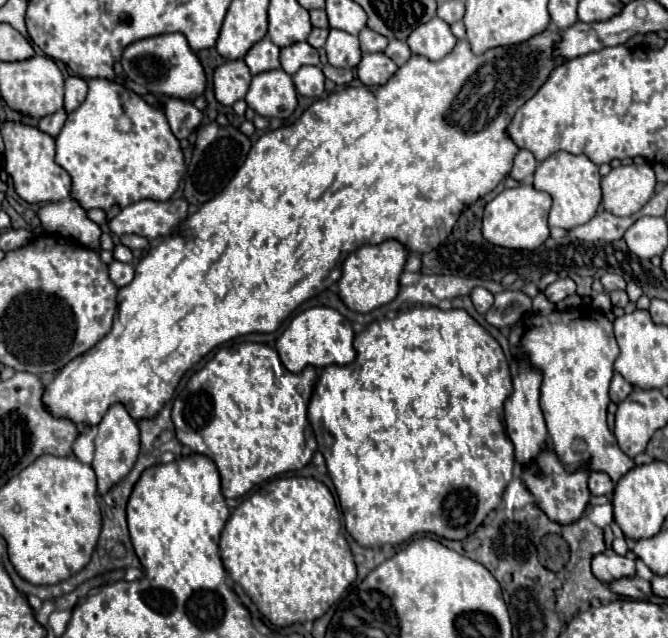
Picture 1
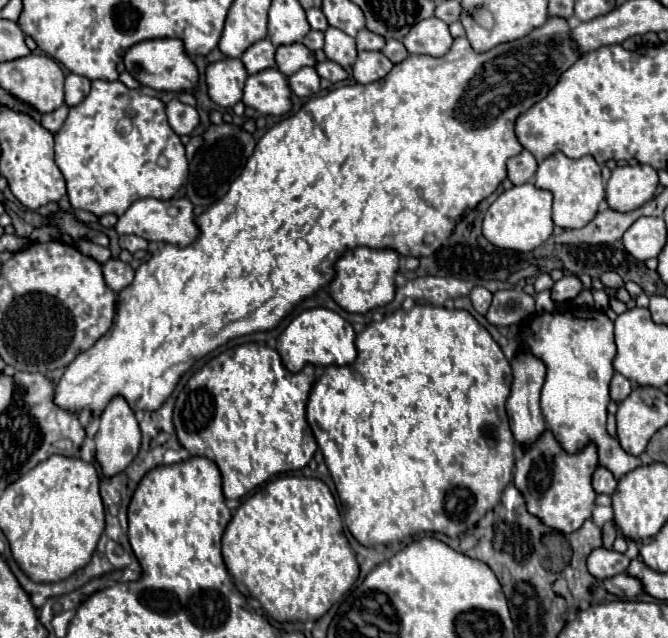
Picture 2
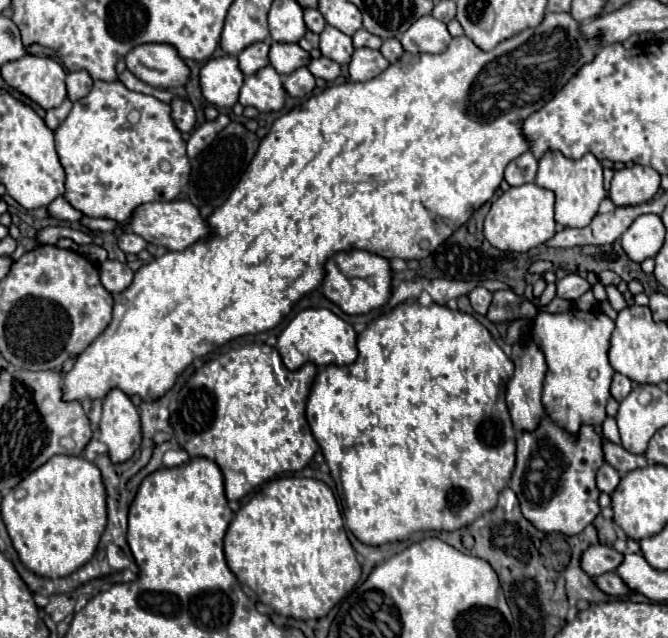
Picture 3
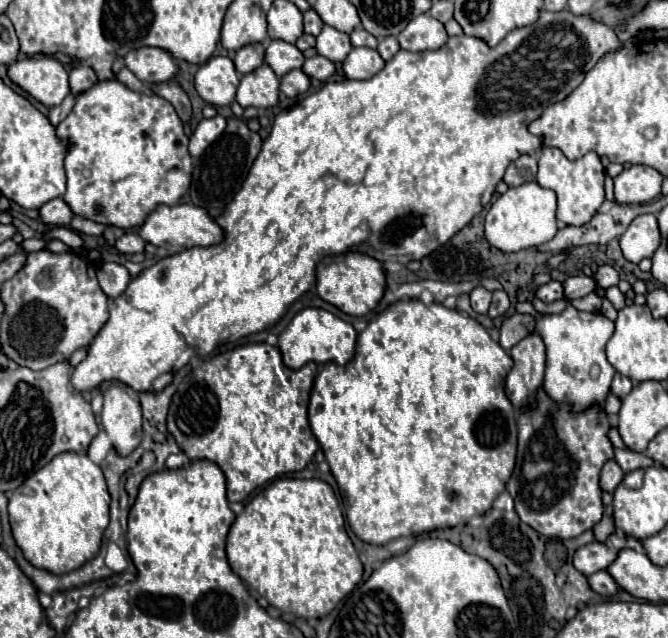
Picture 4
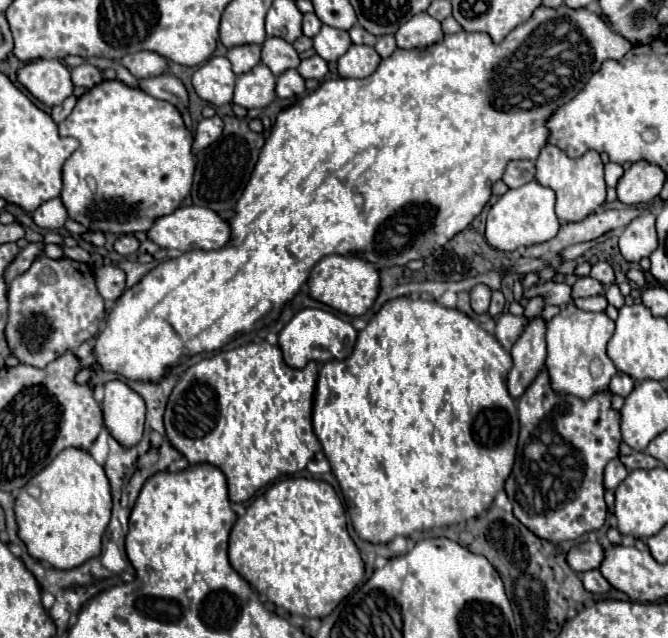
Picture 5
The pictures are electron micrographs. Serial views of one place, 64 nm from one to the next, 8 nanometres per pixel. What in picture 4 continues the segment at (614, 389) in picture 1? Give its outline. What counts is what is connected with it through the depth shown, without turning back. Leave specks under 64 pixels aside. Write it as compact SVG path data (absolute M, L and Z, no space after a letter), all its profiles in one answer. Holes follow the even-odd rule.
M616 374L612 380L612 394L616 394L618 398L624 398L630 390L632 390L632 380L624 374Z

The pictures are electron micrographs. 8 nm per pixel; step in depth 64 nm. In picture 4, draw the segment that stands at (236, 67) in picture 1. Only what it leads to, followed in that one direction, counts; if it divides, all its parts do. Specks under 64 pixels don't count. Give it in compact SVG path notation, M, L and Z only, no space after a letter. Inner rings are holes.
M212 56L206 64L202 64L194 76L196 92L214 106L228 106L234 102L236 88L240 84L240 76L228 56Z

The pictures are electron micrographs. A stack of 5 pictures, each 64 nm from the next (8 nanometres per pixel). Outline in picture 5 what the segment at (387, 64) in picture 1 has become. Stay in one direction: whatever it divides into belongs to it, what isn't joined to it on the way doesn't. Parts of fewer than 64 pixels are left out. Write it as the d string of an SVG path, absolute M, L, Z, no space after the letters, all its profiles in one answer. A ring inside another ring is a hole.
M352 44L344 56L338 60L338 74L342 78L366 78L380 62L378 52L366 44Z

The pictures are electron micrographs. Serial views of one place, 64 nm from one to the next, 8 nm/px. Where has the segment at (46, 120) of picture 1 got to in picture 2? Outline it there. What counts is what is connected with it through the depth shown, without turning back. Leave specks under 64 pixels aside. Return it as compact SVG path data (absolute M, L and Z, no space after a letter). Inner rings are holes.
M62 104L62 106L60 106L60 108L56 108L54 112L44 114L40 124L42 124L44 128L48 128L48 130L54 134L54 132L64 124L64 120L66 120L66 116L68 116L68 110L70 110L70 108L68 108L66 104Z

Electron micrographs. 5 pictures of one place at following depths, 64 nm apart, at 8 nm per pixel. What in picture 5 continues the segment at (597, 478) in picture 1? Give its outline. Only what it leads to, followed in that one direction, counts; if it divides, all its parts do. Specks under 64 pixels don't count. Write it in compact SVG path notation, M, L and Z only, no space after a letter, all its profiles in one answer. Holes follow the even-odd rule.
M614 458L614 460L610 460L610 462L606 464L606 468L604 468L604 486L606 486L608 490L614 490L626 476L628 476L626 466L620 462L620 458Z

